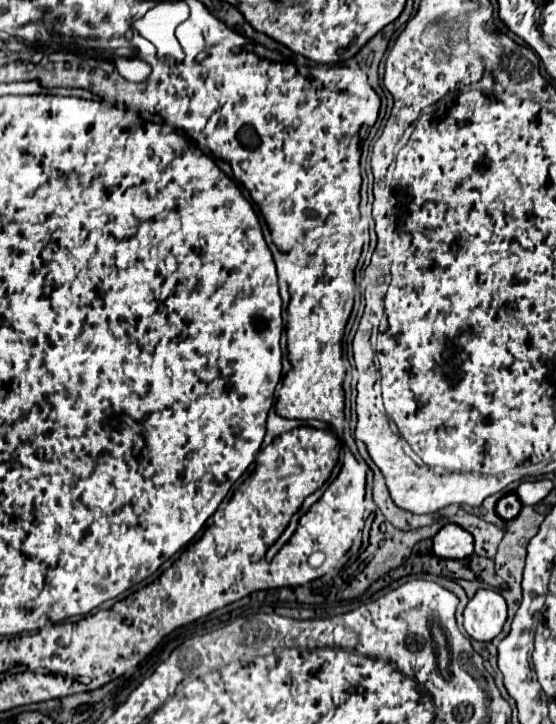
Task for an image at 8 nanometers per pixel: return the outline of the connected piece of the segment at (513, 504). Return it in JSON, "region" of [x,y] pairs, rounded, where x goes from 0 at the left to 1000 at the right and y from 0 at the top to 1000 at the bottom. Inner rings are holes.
{"region":[[[912,682],[894,693],[894,713],[908,721],[923,718],[933,710],[933,704],[937,704],[937,693],[926,682]]]}

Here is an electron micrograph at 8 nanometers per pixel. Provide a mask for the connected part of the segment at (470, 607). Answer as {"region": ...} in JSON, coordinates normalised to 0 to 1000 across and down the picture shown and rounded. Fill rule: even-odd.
{"region":[[[858,815],[833,845],[833,865],[851,884],[887,884],[912,856],[912,831],[887,815]]]}

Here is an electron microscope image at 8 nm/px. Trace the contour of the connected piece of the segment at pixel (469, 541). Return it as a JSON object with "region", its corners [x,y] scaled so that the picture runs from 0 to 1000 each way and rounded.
{"region":[[[804,724],[779,740],[779,762],[800,773],[833,773],[851,765],[851,740],[822,724]]]}

